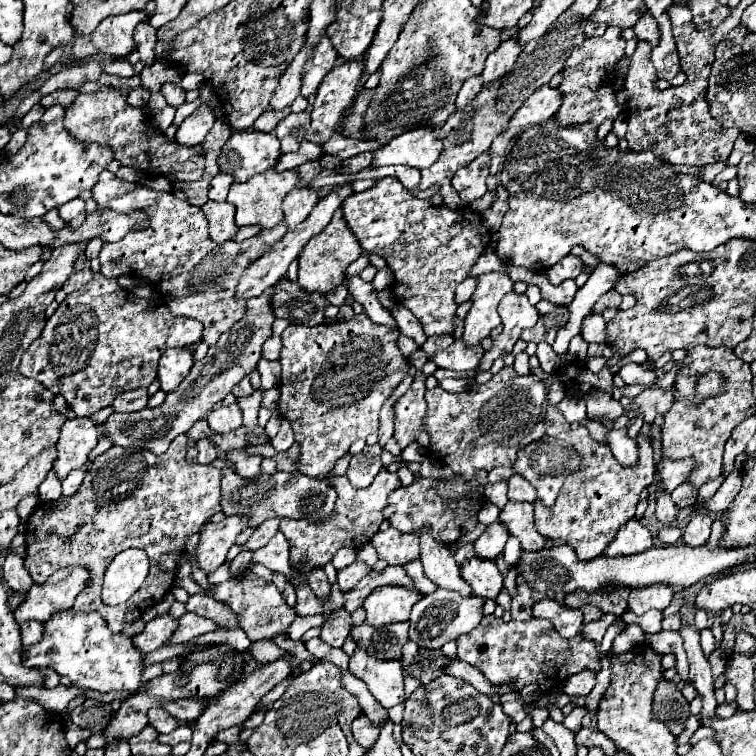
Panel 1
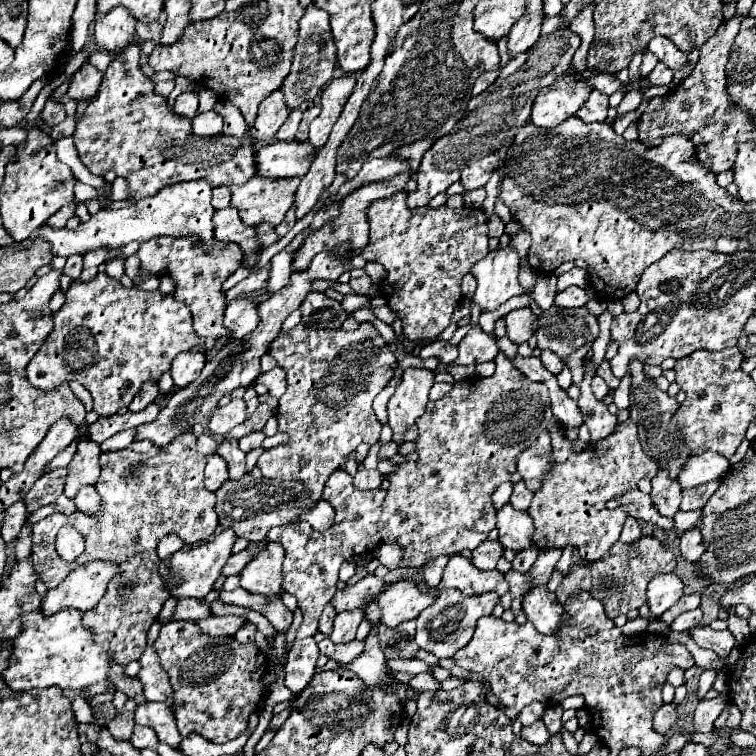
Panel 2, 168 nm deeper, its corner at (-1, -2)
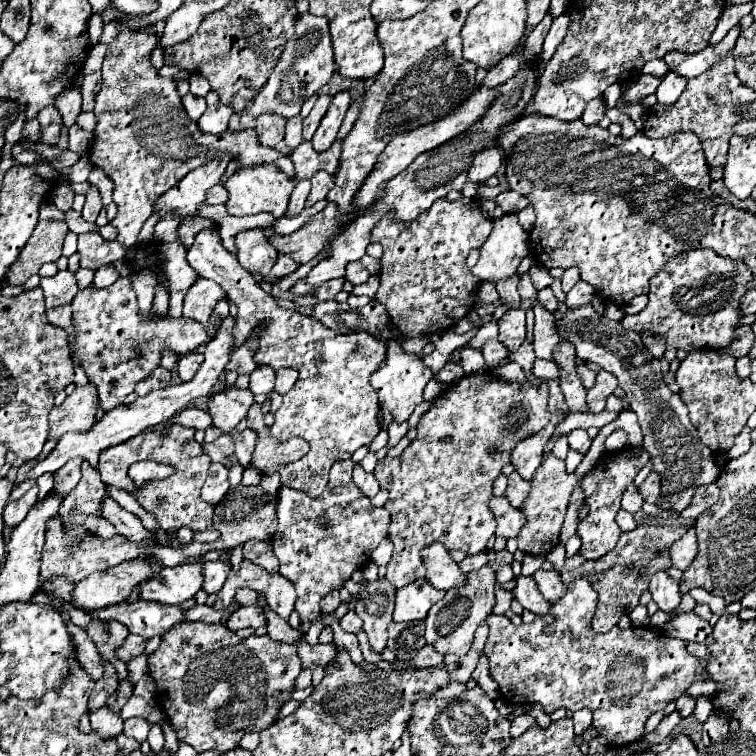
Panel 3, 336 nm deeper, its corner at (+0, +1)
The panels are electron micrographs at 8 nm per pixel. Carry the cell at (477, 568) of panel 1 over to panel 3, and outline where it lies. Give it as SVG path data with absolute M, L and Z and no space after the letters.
M433 543L421 551L425 565L425 579L439 591L449 591L455 587L463 587L467 577L459 571L459 565L451 559L449 551L441 543Z

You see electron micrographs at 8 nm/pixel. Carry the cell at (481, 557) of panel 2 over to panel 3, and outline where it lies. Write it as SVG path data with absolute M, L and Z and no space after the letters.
M479 553L479 555L469 555L469 557L465 557L465 559L459 563L459 567L461 567L463 573L471 573L471 571L481 569L485 563L487 563L487 553Z

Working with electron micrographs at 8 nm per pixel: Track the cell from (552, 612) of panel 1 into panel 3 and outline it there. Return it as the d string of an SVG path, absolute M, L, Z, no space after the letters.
M515 577L515 587L513 587L513 597L529 611L533 611L535 615L543 615L551 609L551 603L547 603L543 599L543 595L537 589L537 583L533 577Z

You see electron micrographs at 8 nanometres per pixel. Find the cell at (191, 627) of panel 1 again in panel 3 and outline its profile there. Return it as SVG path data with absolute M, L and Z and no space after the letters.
M253 605L253 607L239 607L239 609L231 615L231 619L229 619L229 623L227 623L227 627L229 627L231 631L243 629L243 627L253 627L253 629L257 629L257 627L261 627L261 625L267 625L267 619L265 619L263 609L257 607L257 605Z

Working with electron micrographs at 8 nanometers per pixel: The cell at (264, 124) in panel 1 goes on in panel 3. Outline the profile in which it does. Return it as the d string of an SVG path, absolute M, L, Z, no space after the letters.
M297 115L295 119L289 119L287 121L287 133L285 133L285 143L295 149L299 147L299 143L303 143L303 137L301 137L301 123L303 119Z

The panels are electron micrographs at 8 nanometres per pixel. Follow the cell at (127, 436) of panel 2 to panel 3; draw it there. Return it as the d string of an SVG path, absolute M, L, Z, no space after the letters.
M183 409L179 415L173 415L169 421L183 423L191 429L207 429L211 425L211 415L201 409Z

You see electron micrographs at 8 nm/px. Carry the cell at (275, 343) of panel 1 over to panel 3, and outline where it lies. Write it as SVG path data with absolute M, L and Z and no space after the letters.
M261 365L257 367L253 373L251 373L251 383L249 383L249 389L259 395L259 393L271 393L273 391L273 383L275 383L275 371L267 365Z

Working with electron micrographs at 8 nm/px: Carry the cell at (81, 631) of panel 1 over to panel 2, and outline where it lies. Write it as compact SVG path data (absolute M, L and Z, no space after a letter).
M40 610L32 614L24 614L22 634L14 638L10 666L4 670L2 678L10 690L28 692L32 688L44 686L60 686L74 688L86 694L100 694L108 690L108 672L114 656L108 650L108 642L96 642L92 630L82 626L78 610L60 610L52 616L40 614Z

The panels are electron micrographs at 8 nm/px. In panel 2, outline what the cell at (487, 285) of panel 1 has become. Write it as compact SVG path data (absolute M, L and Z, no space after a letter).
M512 248L492 250L480 262L472 266L472 274L476 276L476 292L472 296L474 304L482 308L482 312L498 310L508 298L516 294L528 294L531 297L531 308L538 317L542 310L538 308L532 291L518 284L518 254Z

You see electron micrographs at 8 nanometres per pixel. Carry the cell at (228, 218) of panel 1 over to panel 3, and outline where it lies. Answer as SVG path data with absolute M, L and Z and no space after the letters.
M263 229L241 231L235 237L235 243L239 249L237 259L249 273L261 273L265 277L271 273L279 251L269 243Z

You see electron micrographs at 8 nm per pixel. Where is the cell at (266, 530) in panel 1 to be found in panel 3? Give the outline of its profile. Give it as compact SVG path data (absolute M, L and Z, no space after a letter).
M223 561L205 563L205 565L203 565L203 575L205 575L203 591L207 591L209 595L211 595L211 593L217 593L217 591L223 587L223 583L225 583L227 571L229 571L229 563L223 563Z

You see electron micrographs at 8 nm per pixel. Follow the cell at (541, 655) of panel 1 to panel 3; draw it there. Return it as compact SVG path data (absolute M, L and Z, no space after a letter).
M587 579L573 581L567 587L565 597L557 601L547 615L535 617L533 623L513 625L505 615L489 615L489 637L485 643L485 655L489 657L491 677L497 681L499 691L513 703L541 703L545 713L553 713L563 707L569 711L591 709L593 727L611 747L623 747L637 741L645 731L645 721L655 711L665 709L671 701L677 701L683 691L695 681L695 669L699 659L687 651L687 643L671 639L657 629L629 627L611 629L609 633L595 633L591 619L597 607L597 593Z

